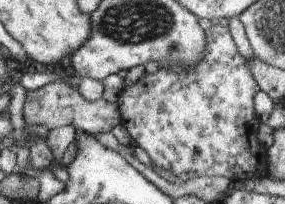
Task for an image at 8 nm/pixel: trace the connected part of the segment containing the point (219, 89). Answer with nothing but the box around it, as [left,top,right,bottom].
[116,25,266,183]

